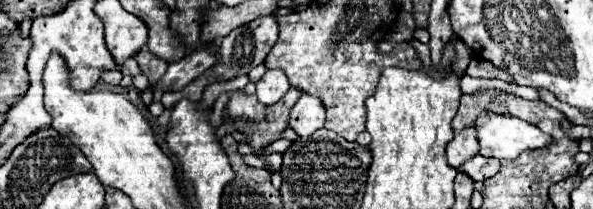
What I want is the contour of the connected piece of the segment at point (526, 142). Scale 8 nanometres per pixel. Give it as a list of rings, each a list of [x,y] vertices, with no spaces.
[[[481,113],[477,119],[477,139],[479,139],[479,153],[485,157],[497,157],[497,159],[515,159],[519,157],[523,151],[531,151],[531,149],[543,149],[545,145],[551,143],[551,137],[545,135],[539,127],[535,127],[529,121],[523,121],[519,117],[511,117],[511,115],[487,115]]]

